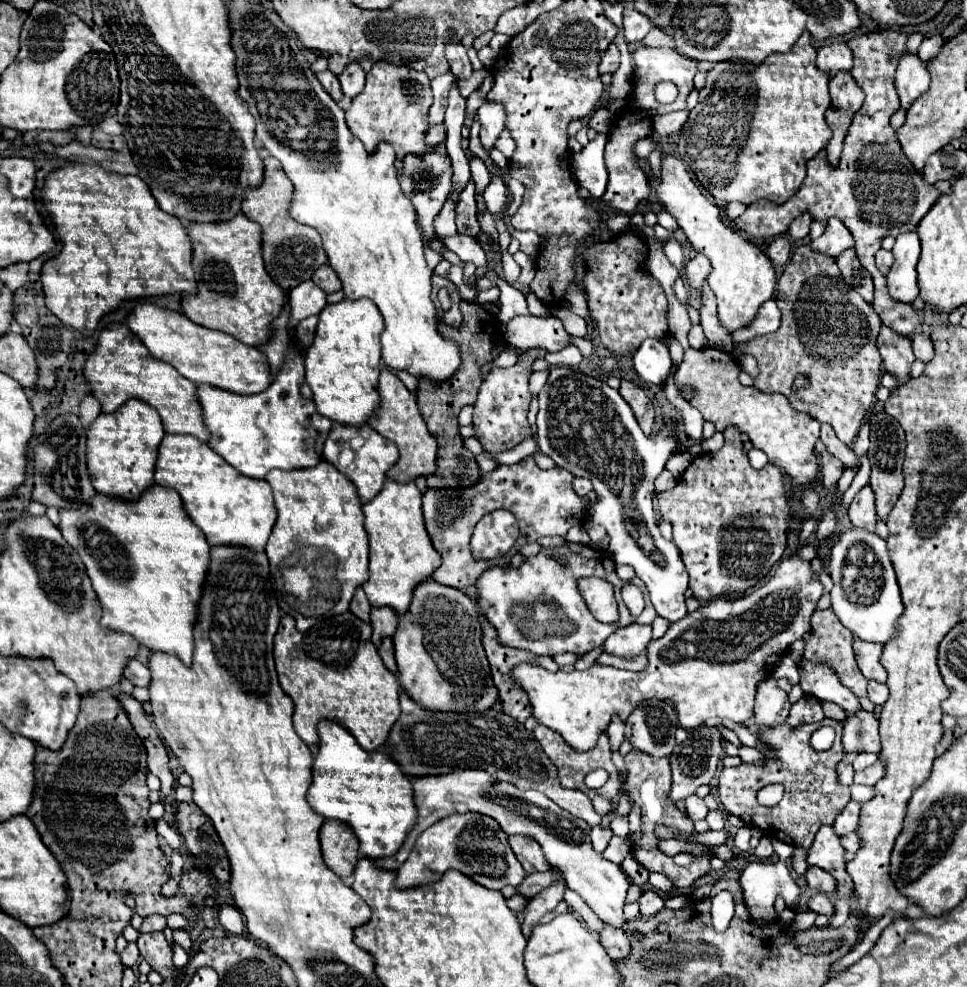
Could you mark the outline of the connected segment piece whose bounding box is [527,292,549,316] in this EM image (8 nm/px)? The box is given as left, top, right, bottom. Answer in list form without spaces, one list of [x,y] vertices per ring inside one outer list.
[[[533,292],[527,296],[527,304],[529,304],[529,312],[535,316],[549,316],[549,310],[545,308],[543,302],[537,302],[537,298],[533,296]]]

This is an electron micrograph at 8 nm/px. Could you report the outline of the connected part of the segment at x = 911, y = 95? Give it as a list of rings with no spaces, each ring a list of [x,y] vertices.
[[[905,52],[905,56],[901,56],[895,72],[895,88],[901,100],[901,108],[905,110],[929,88],[927,66],[917,54]]]

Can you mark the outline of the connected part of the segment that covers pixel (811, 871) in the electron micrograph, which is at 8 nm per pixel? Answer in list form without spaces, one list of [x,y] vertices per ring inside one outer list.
[[[809,866],[807,872],[805,872],[805,878],[807,878],[807,884],[815,890],[815,892],[821,892],[821,894],[831,894],[835,890],[835,880],[831,874],[827,874],[825,870],[817,868],[817,866]]]

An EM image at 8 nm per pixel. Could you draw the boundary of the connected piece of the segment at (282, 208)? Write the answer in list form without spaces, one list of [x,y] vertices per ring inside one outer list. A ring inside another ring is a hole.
[[[269,156],[265,162],[263,184],[249,186],[245,190],[243,202],[241,202],[241,212],[249,220],[257,222],[263,230],[261,250],[263,250],[265,268],[267,268],[269,276],[273,278],[273,282],[279,284],[283,290],[291,290],[297,284],[309,280],[313,276],[313,272],[321,264],[327,262],[327,256],[325,256],[325,250],[321,246],[321,238],[319,238],[317,230],[303,226],[289,216],[287,204],[291,202],[291,192],[293,192],[293,184],[285,176],[281,164]]]

